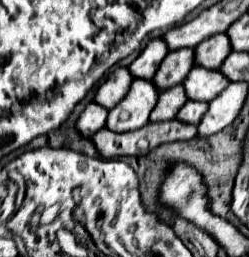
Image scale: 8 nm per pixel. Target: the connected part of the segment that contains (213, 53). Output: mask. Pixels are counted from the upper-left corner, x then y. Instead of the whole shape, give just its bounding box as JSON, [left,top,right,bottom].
[195,35,231,69]

